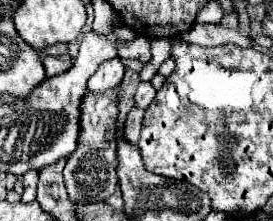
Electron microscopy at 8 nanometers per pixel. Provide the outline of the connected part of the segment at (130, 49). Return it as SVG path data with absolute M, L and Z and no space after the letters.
M140 35L128 43L116 43L116 51L120 59L140 59L144 63L150 61L150 41Z

